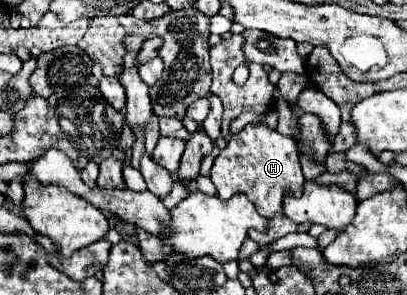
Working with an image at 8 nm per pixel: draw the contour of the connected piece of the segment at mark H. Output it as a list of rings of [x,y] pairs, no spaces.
[[[248,125],[242,129],[236,137],[230,139],[230,145],[220,151],[220,155],[214,159],[210,179],[218,189],[218,197],[228,201],[234,195],[244,193],[258,209],[262,217],[270,221],[270,231],[258,232],[250,229],[248,234],[258,245],[274,243],[276,239],[284,237],[286,233],[302,233],[306,225],[296,225],[294,221],[284,217],[282,211],[282,199],[288,193],[300,193],[304,185],[300,161],[298,161],[298,147],[292,137],[280,135],[278,131],[266,127],[266,125]]]

